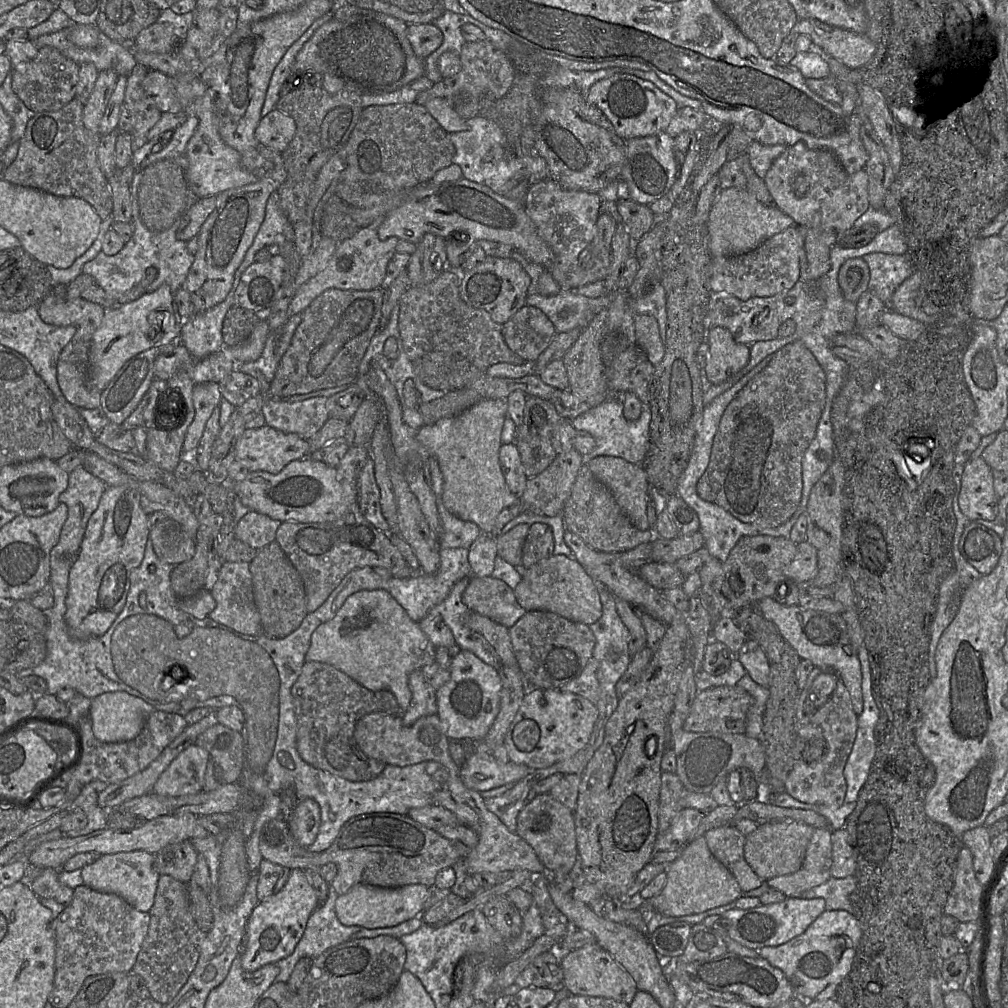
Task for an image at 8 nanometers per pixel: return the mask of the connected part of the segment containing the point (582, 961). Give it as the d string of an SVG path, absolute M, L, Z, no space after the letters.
M597 944L560 954L560 965L564 974L564 986L571 994L609 998L630 1005L638 991L627 971Z

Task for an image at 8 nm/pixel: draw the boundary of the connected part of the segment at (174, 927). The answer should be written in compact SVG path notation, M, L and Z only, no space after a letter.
M159 875L148 933L130 973L141 976L150 997L165 1005L173 1000L194 970L206 937L197 926L191 910L187 884L169 875Z

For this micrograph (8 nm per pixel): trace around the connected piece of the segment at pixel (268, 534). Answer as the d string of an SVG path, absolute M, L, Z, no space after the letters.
M250 510L234 526L234 536L249 547L260 550L275 540L282 522Z

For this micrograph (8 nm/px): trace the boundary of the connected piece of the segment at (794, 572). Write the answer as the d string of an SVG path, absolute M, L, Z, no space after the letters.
M806 540L797 544L797 554L785 569L785 581L811 583L818 573L818 557L815 547Z

